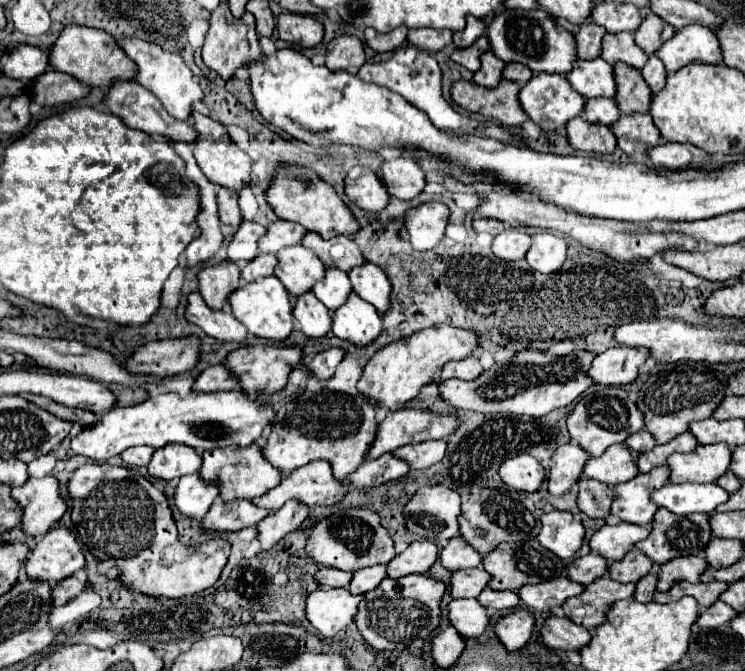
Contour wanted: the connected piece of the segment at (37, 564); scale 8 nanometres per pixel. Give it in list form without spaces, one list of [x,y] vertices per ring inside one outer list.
[[[64,527],[50,529],[26,561],[30,581],[62,581],[84,567],[82,549],[72,531]]]

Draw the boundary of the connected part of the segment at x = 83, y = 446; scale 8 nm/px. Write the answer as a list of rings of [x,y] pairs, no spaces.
[[[192,391],[188,397],[180,397],[178,393],[164,393],[164,395],[150,397],[138,405],[110,409],[98,421],[98,425],[82,429],[72,439],[72,451],[76,455],[84,455],[84,457],[94,459],[94,461],[106,461],[106,459],[116,457],[134,445],[150,445],[154,449],[160,449],[168,443],[182,443],[182,445],[188,445],[192,449],[202,449],[202,451],[214,449],[214,447],[230,447],[230,445],[246,447],[246,445],[254,443],[266,427],[270,427],[270,417],[274,417],[274,409],[272,407],[262,409],[262,407],[264,407],[262,403],[250,399],[242,391],[222,391],[222,393],[194,393]]]

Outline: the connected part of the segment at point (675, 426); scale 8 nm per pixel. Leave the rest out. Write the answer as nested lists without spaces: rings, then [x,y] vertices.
[[[682,361],[678,365],[662,365],[658,373],[650,375],[650,379],[642,385],[638,407],[644,413],[646,429],[654,433],[658,443],[668,443],[680,433],[688,431],[690,423],[712,417],[714,409],[728,393],[728,377],[710,369],[704,363],[688,363]]]

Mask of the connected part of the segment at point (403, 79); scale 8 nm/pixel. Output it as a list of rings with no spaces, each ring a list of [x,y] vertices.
[[[406,43],[402,45],[386,63],[364,63],[358,71],[358,77],[362,81],[368,81],[368,83],[378,83],[382,87],[388,87],[390,91],[396,91],[398,95],[402,95],[408,103],[412,103],[414,107],[422,109],[424,113],[428,113],[430,121],[438,127],[438,129],[450,129],[454,133],[462,133],[462,127],[470,127],[470,133],[478,133],[478,135],[486,135],[486,137],[494,137],[498,141],[506,141],[506,143],[512,143],[512,145],[522,145],[522,141],[518,137],[512,137],[506,129],[498,127],[498,125],[492,125],[492,123],[480,123],[480,121],[474,121],[474,119],[468,119],[468,117],[462,117],[458,115],[450,103],[442,97],[442,71],[440,71],[440,65],[438,61],[428,55],[426,51]]]

